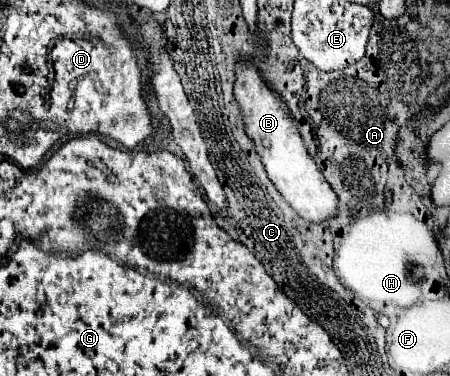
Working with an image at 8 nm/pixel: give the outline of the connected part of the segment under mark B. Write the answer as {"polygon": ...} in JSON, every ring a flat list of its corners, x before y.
{"polygon":[[237,66,235,98,245,116,245,130,255,142,255,148,265,164,267,176,277,186,281,196,289,202,289,206,309,222,323,222,325,218,333,216,337,210,335,192,323,180,315,162,307,154,297,128,291,124,291,114,287,112,285,102,265,86,257,68]]}

